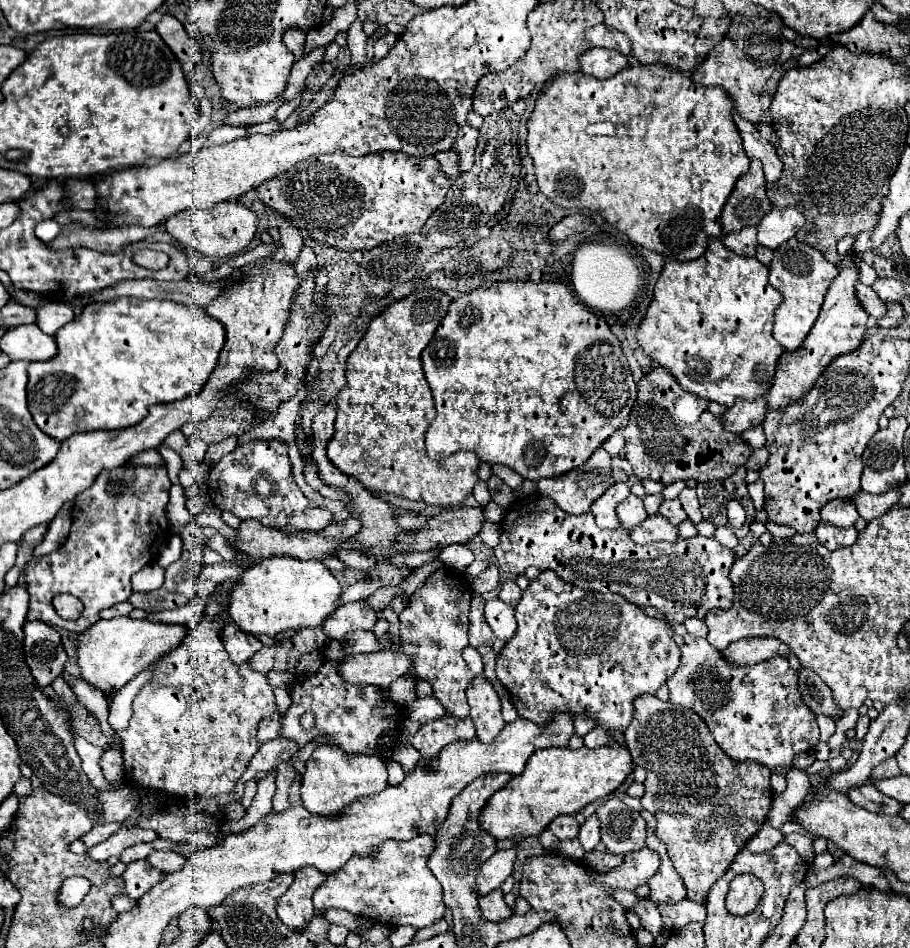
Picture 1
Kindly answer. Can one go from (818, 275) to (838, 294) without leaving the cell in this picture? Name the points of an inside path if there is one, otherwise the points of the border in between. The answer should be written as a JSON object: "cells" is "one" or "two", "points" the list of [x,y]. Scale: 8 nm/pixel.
{"cells":"two","points":[[806,338],[818,319],[832,280],[839,274],[838,266]]}

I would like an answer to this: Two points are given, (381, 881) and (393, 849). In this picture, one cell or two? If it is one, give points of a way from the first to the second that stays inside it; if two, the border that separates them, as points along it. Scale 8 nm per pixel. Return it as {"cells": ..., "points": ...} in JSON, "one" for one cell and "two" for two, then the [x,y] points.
{"cells":"one","points":[[388,865]]}

